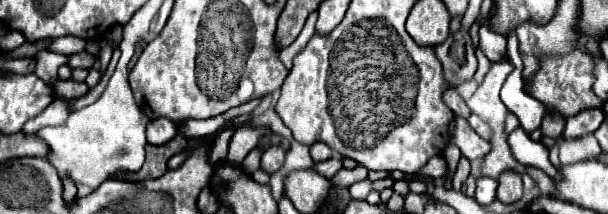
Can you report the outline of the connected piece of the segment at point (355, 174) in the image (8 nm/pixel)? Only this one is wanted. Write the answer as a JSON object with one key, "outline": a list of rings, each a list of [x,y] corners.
{"outline":[[[357,165],[355,169],[348,170],[342,168],[332,179],[331,183],[338,187],[348,188],[354,183],[364,180],[368,177],[368,169]]]}

